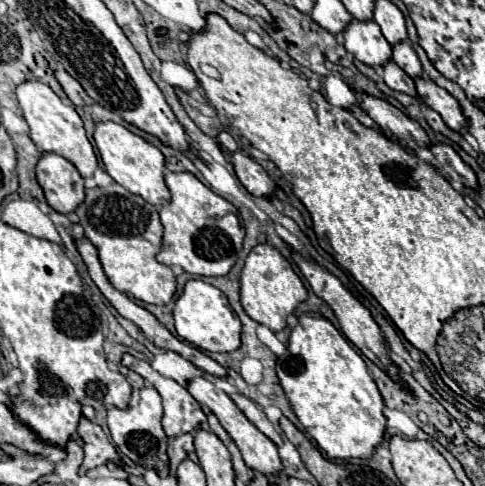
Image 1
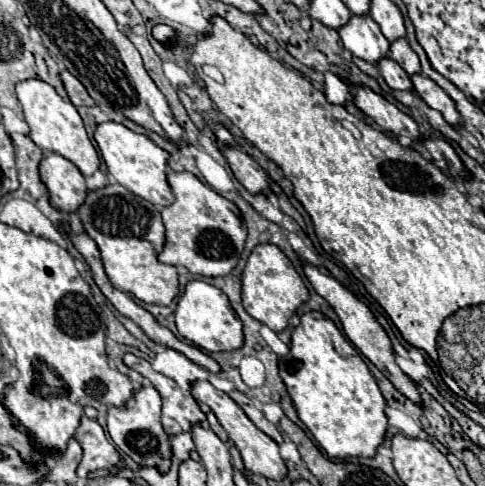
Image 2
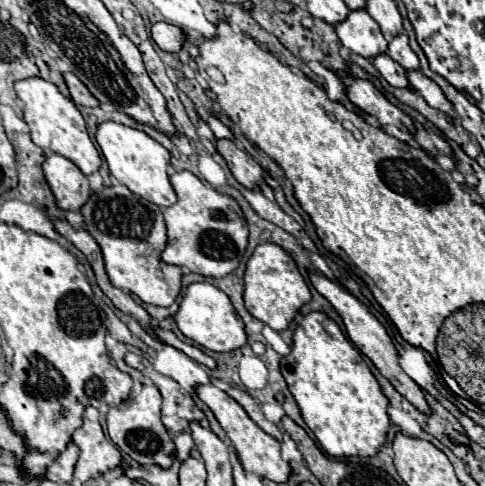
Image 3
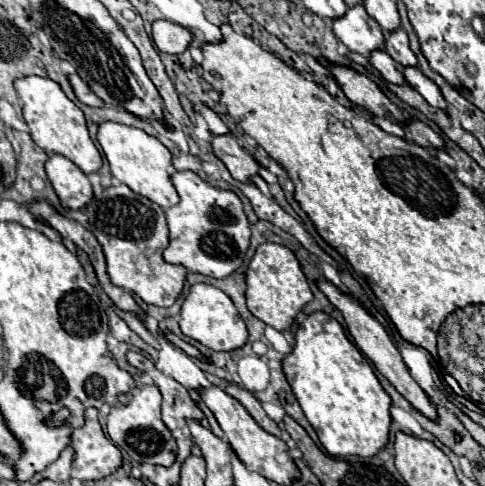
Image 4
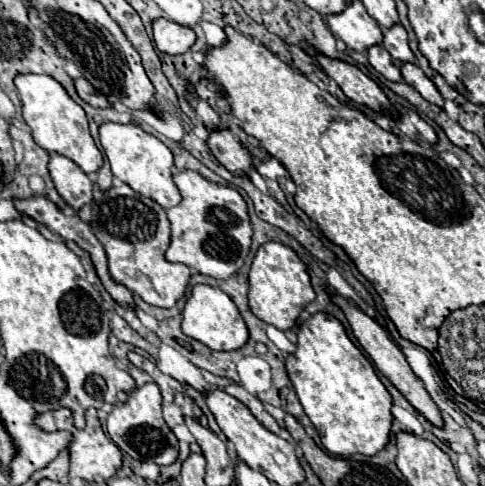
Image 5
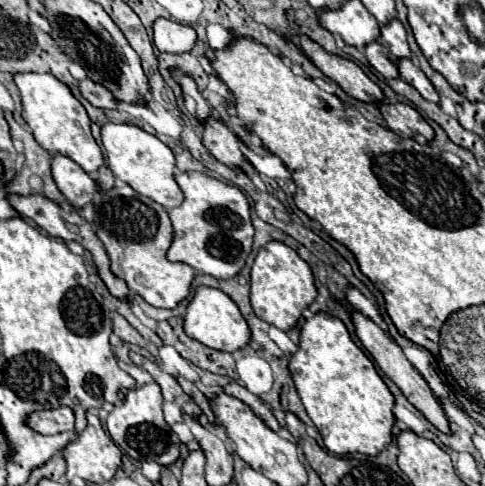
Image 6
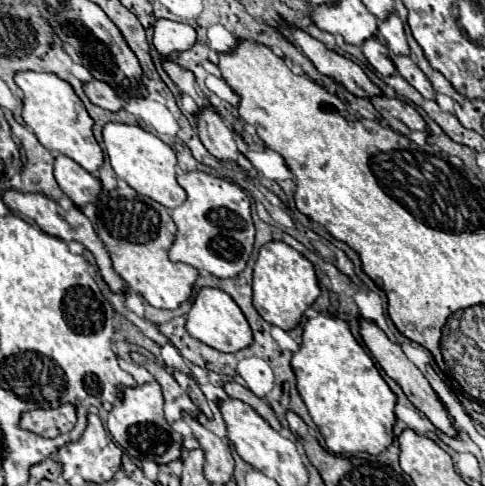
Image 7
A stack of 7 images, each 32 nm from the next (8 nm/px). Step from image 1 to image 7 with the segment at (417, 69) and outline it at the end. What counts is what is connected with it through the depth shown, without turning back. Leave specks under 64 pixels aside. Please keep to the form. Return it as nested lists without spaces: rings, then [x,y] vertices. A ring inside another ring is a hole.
[[[390,12],[384,20],[378,20],[376,28],[376,40],[380,40],[384,46],[388,46],[394,54],[410,54],[402,20],[396,12]]]

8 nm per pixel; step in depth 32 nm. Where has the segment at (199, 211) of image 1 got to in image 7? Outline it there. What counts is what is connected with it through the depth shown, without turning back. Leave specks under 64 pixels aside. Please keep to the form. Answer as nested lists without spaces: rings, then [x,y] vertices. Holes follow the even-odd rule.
[[[178,172],[178,184],[186,190],[188,198],[182,206],[172,210],[178,232],[170,248],[170,260],[190,264],[218,278],[238,276],[252,254],[256,232],[246,192],[232,180],[206,172]]]

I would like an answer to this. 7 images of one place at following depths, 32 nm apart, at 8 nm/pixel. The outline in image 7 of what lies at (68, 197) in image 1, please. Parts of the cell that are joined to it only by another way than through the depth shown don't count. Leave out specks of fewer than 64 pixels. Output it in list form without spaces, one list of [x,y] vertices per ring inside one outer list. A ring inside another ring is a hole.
[[[64,154],[56,156],[54,176],[66,196],[70,196],[72,202],[80,208],[88,202],[94,202],[96,196],[102,192],[102,182]]]

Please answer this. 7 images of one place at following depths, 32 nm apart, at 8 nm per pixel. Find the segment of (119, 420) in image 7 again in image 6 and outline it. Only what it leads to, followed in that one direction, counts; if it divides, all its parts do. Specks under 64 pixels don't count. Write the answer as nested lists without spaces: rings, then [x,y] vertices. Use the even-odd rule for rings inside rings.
[[[156,382],[126,392],[124,402],[114,406],[114,410],[108,414],[108,432],[112,440],[134,460],[152,460],[156,464],[168,466],[180,458],[182,442],[162,416],[162,392]]]

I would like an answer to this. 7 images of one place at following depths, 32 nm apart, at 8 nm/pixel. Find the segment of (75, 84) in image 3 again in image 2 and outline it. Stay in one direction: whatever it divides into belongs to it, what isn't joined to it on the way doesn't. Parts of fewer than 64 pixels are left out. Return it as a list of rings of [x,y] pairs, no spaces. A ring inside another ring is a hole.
[[[62,70],[60,78],[62,78],[74,106],[96,106],[96,102],[92,100],[88,90],[82,86],[82,82],[76,76],[72,76],[68,70]]]

